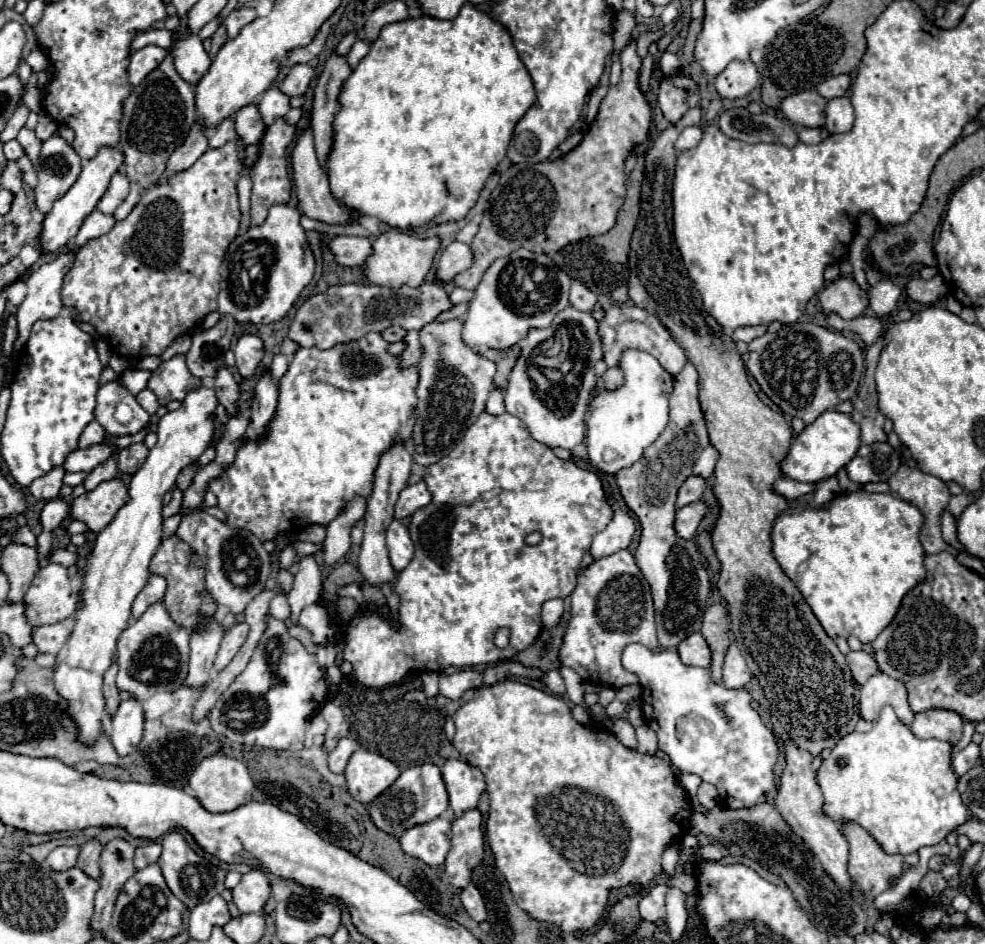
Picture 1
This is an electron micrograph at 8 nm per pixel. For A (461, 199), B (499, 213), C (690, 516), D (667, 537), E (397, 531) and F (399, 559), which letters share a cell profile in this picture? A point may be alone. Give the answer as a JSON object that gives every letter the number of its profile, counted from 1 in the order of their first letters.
{"A":1,"B":2,"C":3,"D":4,"E":5,"F":5}

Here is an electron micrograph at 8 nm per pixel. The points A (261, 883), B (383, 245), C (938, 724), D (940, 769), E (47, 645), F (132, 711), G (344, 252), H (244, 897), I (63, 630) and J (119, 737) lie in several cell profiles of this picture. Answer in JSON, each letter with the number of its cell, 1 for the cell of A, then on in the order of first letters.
{"A":1,"B":2,"C":3,"D":4,"E":5,"F":6,"G":7,"H":1,"I":5,"J":6}

